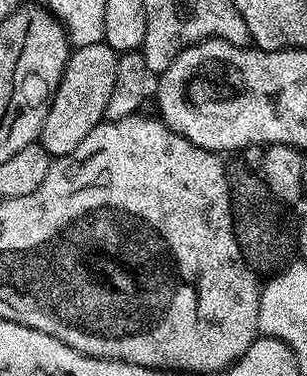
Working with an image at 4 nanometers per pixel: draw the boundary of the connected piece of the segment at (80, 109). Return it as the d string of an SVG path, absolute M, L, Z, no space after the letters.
M105 40L71 49L54 99L44 116L40 135L42 146L54 158L71 154L76 144L80 144L80 140L84 140L84 136L105 119L108 96L112 96L112 88L116 84L118 56L119 51L112 49Z

